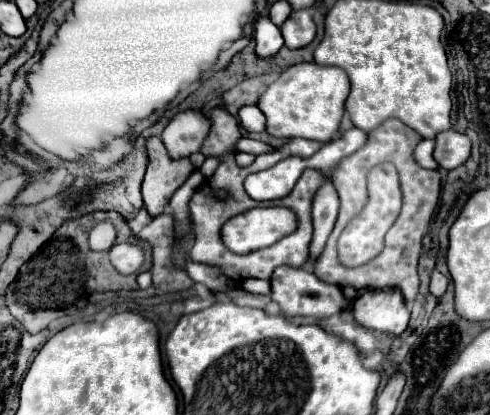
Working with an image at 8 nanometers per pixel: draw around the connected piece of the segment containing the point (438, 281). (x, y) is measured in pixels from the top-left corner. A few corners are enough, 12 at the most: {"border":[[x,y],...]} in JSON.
{"border":[[433,270],[431,274],[431,292],[441,298],[447,290],[447,276]]}

